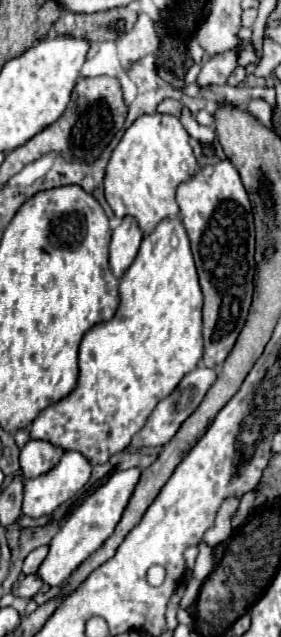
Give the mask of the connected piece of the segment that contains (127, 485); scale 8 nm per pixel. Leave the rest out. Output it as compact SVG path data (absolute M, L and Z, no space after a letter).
M130 468L124 472L116 472L112 474L94 494L90 494L80 506L78 510L68 518L68 522L54 534L52 542L50 542L50 552L44 558L44 562L38 568L38 576L42 578L42 582L46 582L48 586L62 586L62 582L66 582L66 578L92 554L96 552L104 540L114 532L116 524L122 518L122 512L132 496L132 490L136 486L140 478L140 468Z

